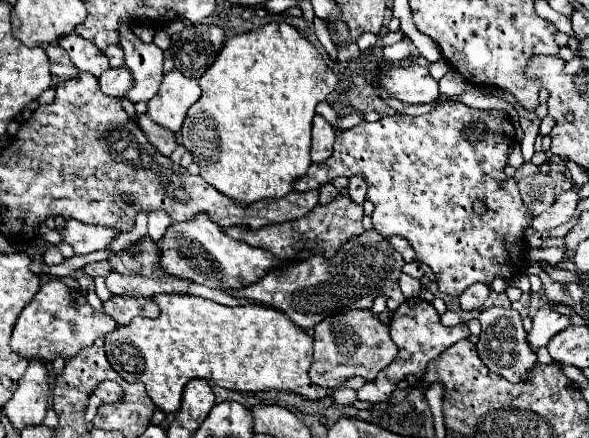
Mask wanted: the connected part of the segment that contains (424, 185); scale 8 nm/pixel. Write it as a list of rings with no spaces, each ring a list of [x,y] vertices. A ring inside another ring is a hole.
[[[451,99],[437,103],[429,113],[419,117],[397,113],[393,117],[383,117],[377,123],[363,121],[353,129],[337,133],[333,155],[323,163],[313,163],[303,177],[295,179],[293,191],[303,193],[309,189],[319,189],[341,175],[363,175],[369,183],[367,199],[375,205],[371,215],[373,229],[391,229],[391,233],[383,233],[385,237],[405,237],[415,249],[417,259],[429,265],[435,273],[439,291],[459,297],[473,283],[483,281],[491,285],[497,275],[509,279],[523,271],[523,233],[531,225],[531,215],[519,197],[515,179],[507,179],[503,175],[507,149],[513,141],[505,133],[505,121],[507,119],[501,111],[481,111]],[[477,199],[485,201],[485,215],[473,213],[471,207]]]

